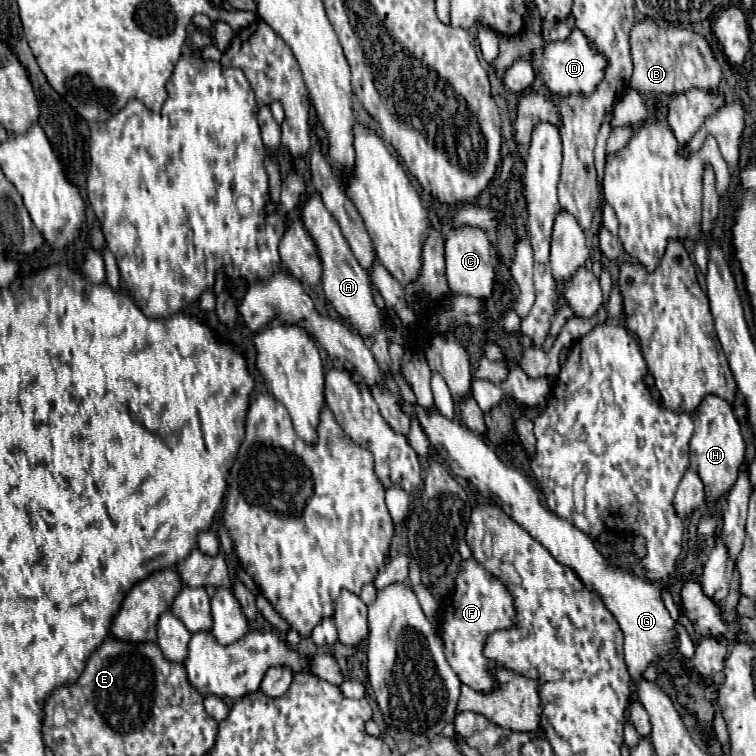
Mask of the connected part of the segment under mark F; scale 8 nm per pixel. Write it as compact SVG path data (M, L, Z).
M473 557L461 561L459 575L455 579L455 593L449 603L449 607L441 609L441 625L439 633L445 647L445 657L451 665L451 669L459 675L461 683L469 685L471 689L479 693L491 693L499 687L499 681L495 679L495 669L499 667L497 661L483 655L483 647L495 631L511 629L517 625L517 611L515 611L515 599L509 593L509 589L503 585L499 577L493 577L481 563L477 563Z

